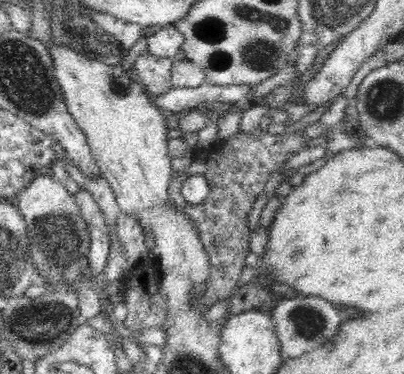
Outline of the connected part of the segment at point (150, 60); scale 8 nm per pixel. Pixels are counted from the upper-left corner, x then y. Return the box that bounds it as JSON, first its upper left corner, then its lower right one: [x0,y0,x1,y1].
[135,51,173,96]

